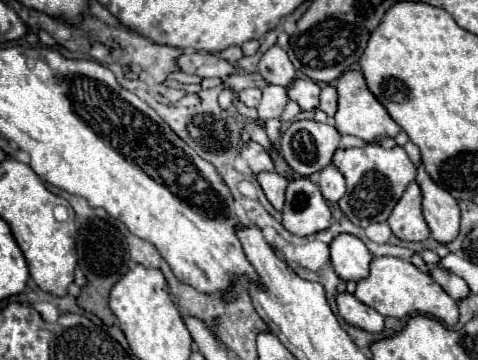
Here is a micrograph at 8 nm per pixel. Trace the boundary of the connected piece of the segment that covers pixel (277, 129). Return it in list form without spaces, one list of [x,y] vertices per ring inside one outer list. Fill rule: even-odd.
[[[267,120],[265,122],[265,132],[269,136],[269,140],[275,144],[275,148],[279,150],[279,136],[281,136],[281,120]]]

